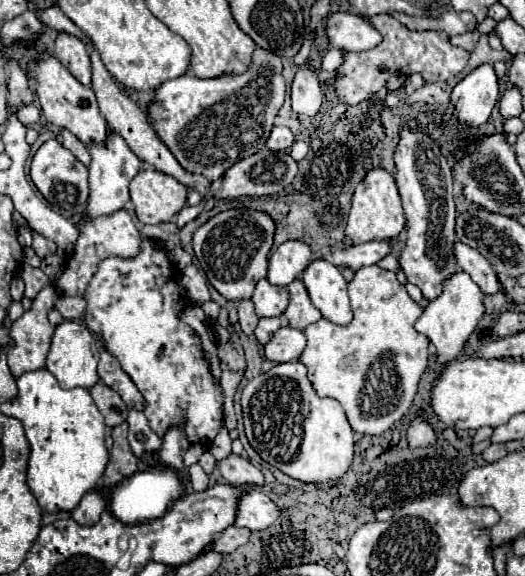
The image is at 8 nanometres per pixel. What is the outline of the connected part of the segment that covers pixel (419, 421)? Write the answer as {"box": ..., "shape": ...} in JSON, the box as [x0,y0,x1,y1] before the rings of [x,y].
{"box":[407,417,437,447],"shape":[[[417,417],[407,429],[407,441],[411,447],[427,447],[433,445],[437,437],[433,433],[433,427],[423,417]]]}

